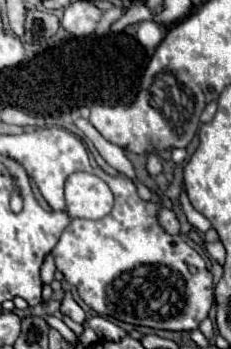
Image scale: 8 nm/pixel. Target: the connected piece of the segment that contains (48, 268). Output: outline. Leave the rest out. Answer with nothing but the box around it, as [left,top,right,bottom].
[40,253,56,283]

